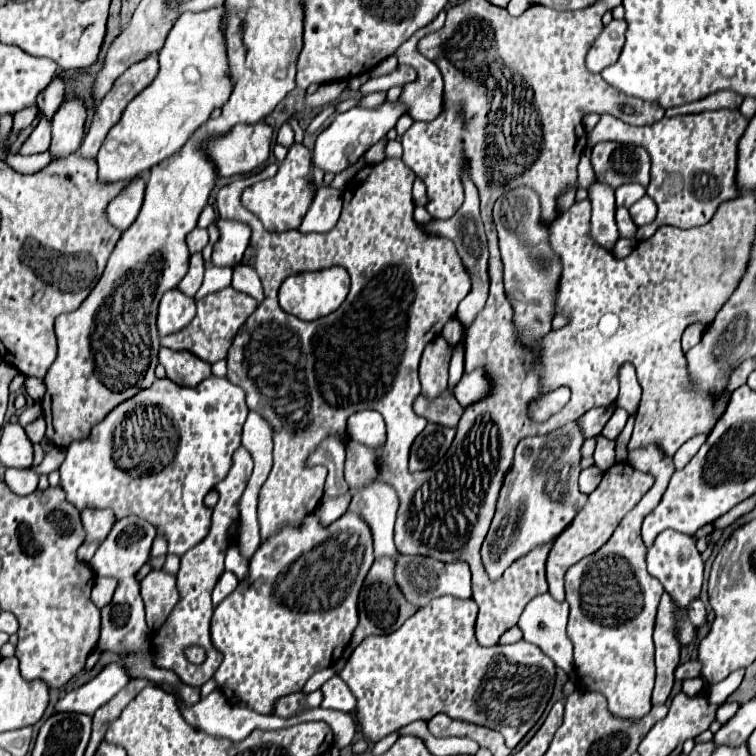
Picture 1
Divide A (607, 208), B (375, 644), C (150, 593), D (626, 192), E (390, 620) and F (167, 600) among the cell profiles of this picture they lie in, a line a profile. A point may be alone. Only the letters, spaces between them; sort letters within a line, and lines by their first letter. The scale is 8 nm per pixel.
A
B
C F
D
E

